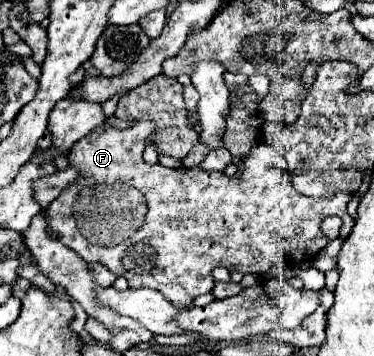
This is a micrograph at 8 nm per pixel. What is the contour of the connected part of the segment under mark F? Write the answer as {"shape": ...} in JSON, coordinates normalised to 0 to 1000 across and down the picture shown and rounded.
{"shape":[[[372,337],[361,354],[340,360],[340,365],[313,365],[297,354],[259,354],[259,365],[249,365],[243,376],[233,376],[227,388],[217,388],[206,404],[195,404],[190,427],[179,433],[190,449],[190,466],[201,466],[211,478],[211,506],[184,522],[184,534],[174,534],[174,545],[163,545],[163,556],[152,556],[147,567],[136,567],[120,584],[120,618],[126,618],[126,657],[147,674],[158,674],[163,685],[184,691],[195,708],[206,708],[233,742],[243,736],[265,736],[275,742],[286,758],[297,758],[307,775],[329,775],[340,781],[350,809],[414,809],[425,815],[441,837],[452,837],[463,854],[473,860],[511,860],[516,843],[537,826],[553,826],[570,815],[570,775],[564,758],[575,747],[602,747],[602,753],[634,753],[639,764],[660,770],[703,770],[730,747],[757,747],[767,736],[789,736],[799,725],[837,725],[858,697],[869,697],[874,669],[858,652],[858,624],[869,612],[869,601],[901,601],[917,612],[917,663],[933,663],[939,635],[944,635],[944,612],[928,601],[928,573],[944,556],[939,545],[896,545],[890,556],[826,556],[799,545],[773,500],[773,478],[767,478],[767,455],[762,444],[751,444],[751,433],[741,433],[741,421],[725,404],[687,404],[660,438],[655,438],[655,461],[650,461],[650,489],[634,494],[602,494],[596,483],[548,483],[548,478],[527,478],[527,472],[441,472],[425,461],[393,461],[382,449],[382,421],[398,399],[398,382],[409,382],[420,371],[420,348],[409,337]]]}

